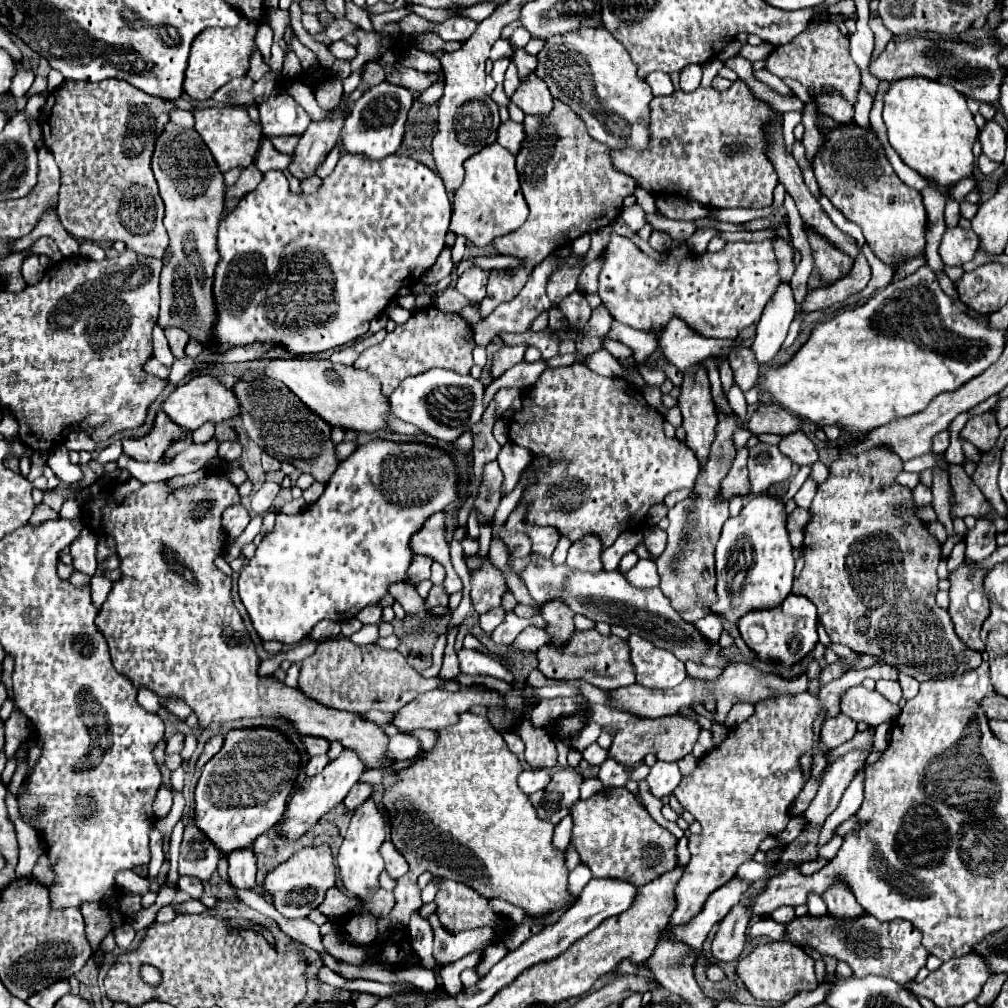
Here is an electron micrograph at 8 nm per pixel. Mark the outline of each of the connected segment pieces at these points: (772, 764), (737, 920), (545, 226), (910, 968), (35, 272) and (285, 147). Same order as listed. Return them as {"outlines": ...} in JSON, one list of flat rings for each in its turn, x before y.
{"outlines":[[[880,662,880,664,872,664,870,668,850,670,842,678,832,680,830,684,822,686,818,698,804,692,804,694,798,694,798,696,784,696,784,698,778,698,778,700,758,702,754,714,746,722,742,722,740,726,732,728,728,738,722,742,722,746,710,750,702,760,698,760,696,770,680,780,678,788,674,790,674,796,682,804,682,808,688,810,702,824,702,834,688,838,690,840,688,848,690,848,692,858,686,864,682,878,678,880,678,884,674,888,674,896,676,896,676,910,672,914,674,924,680,924,680,922,692,918,694,914,698,914,702,910,706,898,714,890,722,888,722,884,726,884,736,874,736,870,742,862,752,860,754,852,758,850,758,844,764,838,776,836,778,832,782,832,786,828,786,824,790,820,788,808,792,806,792,802,800,794,800,790,804,788,804,778,802,778,798,758,806,750,812,752,812,746,814,746,812,722,814,722,814,718,818,716,818,712,822,708,826,710,826,718,840,714,838,704,840,704,842,692,850,686,862,684,866,678,898,680,898,670]],[[768,878,756,880,750,886,750,892,746,892,746,896,742,896,740,904,734,906,726,914,726,918,720,922,720,928,712,942,712,954,716,960,738,960,740,954,744,952,746,928,752,918,750,912,746,912,746,900,752,900,754,892,762,892,762,888,766,888,766,880]],[[554,100,550,116,526,116,524,128,526,140,516,156,516,168,530,216,522,228,494,240,496,252,502,256,516,256,520,266,490,272,488,296,480,304,466,306,460,312,470,324,488,316,498,304,512,300,522,290,522,284,526,284,534,264,540,264,546,256,578,236,610,226,620,216,622,200,636,188,630,176,614,170,610,148,590,138,584,122,560,100]],[[864,914,848,922,834,922,830,916,818,922,812,916,804,916,804,918,794,918,790,924,778,924,770,918,762,918,758,922,752,922,748,928,750,936,766,936,770,940,782,940,782,934,786,932,798,944,806,942,820,954,844,960,854,970,854,976,858,978,876,974,876,976,892,978,898,984,908,984,916,978,918,970,926,964,928,958,928,952,922,946,922,934,906,920,878,922,874,916]],[[28,256,22,264,22,276,26,280,26,284,38,284,38,280,42,280,44,276,44,268,38,262,38,256]],[[276,136,276,138,270,138,272,146,278,150,278,152,284,152,284,154,292,154,296,144,298,144,298,138,296,136]]]}

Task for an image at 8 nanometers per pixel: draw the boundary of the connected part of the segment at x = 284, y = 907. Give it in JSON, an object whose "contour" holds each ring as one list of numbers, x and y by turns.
{"contour":[[316,846,316,848,302,848,296,852,290,860,278,864,274,870,266,874,264,880,264,890,272,894,274,898,274,908,284,916,284,918,306,918,310,910,318,908,324,900,324,894,328,888,332,888,336,882,336,866,330,848]]}

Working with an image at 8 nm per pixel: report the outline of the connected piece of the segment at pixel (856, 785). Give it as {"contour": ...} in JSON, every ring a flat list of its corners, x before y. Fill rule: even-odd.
{"contour":[[860,770,854,780,850,782,850,786,846,788,836,812,826,818,824,822,824,828,820,832,820,842,818,842,818,848,824,846,828,840,830,840,830,834,836,830,838,824,842,824,846,818,850,818,854,812,858,812,858,808,862,806,862,800,864,800,864,770]]}

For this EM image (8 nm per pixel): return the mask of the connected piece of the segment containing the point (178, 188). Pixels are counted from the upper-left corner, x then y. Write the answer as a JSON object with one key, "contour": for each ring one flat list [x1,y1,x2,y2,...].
{"contour":[[168,122,162,136,158,136,154,154,152,154,152,172,154,178,160,186,160,196,166,204,166,216,164,216,164,226,170,236,170,250,168,256,164,258,164,270,160,276,160,286,162,286,162,304,160,304,160,318,158,324,160,328,168,326,178,326,184,328,190,338,196,338,202,342,204,350,210,350,214,344,210,340,212,334,212,324,216,320,216,306,212,298,212,282,214,282,214,268,220,260,218,248,216,248,216,230,224,212,224,178,218,166,214,164,214,156,204,144,204,140,198,136,194,128,182,130,180,126]]}

